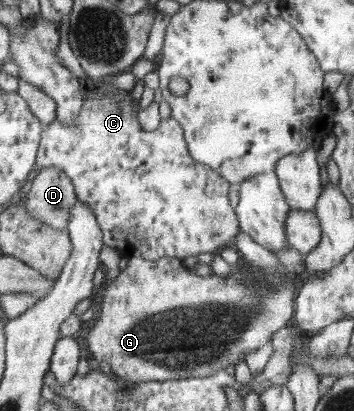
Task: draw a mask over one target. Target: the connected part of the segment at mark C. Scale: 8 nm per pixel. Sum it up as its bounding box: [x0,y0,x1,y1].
[38,87,240,260]

